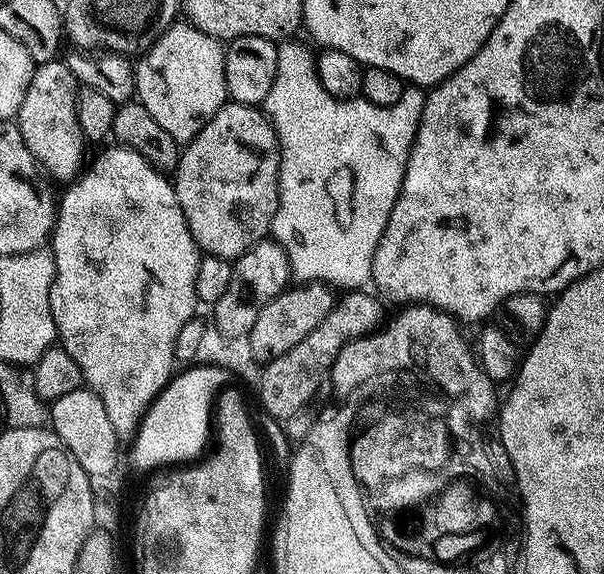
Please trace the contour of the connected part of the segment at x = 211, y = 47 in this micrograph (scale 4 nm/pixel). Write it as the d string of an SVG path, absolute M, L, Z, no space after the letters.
M175 21L153 42L153 46L140 56L135 67L137 81L136 98L145 106L147 113L159 121L159 126L167 129L171 137L175 137L178 145L184 145L194 139L215 117L217 110L225 106L225 47L222 40L211 37L199 29L192 27L187 21Z

